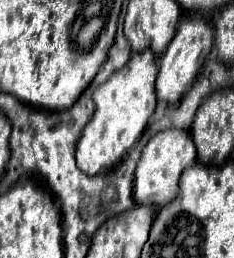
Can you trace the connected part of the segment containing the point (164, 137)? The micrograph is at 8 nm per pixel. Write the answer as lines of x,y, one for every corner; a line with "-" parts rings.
181,129
159,131
141,151
141,159
135,169
135,185
133,185
135,201
139,205
151,205
155,209
169,205
169,201
177,197
181,173
195,163
197,163
197,151
187,131
181,131

